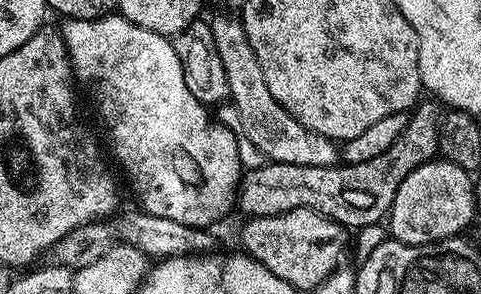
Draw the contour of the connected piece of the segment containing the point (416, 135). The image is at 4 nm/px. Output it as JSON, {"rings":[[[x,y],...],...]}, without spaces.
{"rings":[[[418,102],[412,108],[406,128],[403,129],[398,139],[386,152],[379,153],[377,157],[369,161],[360,161],[359,164],[345,163],[332,167],[316,167],[315,165],[287,165],[286,163],[274,163],[266,161],[261,167],[254,167],[242,174],[236,206],[241,207],[242,216],[256,217],[259,215],[282,215],[291,209],[311,209],[315,213],[327,216],[340,223],[346,229],[352,227],[369,227],[386,218],[395,201],[396,190],[402,184],[412,170],[417,169],[429,160],[438,158],[439,129],[441,128],[442,108],[436,102]]]}

